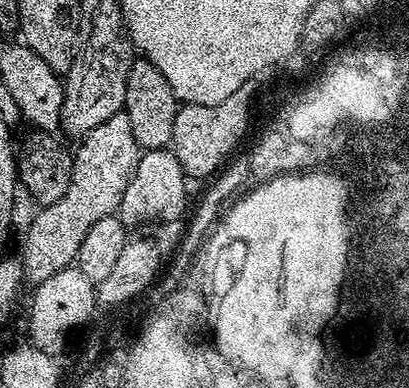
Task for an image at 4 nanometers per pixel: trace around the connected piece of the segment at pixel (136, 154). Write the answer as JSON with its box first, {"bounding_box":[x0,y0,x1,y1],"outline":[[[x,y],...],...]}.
{"bounding_box":[19,111,143,282],"outline":[[[124,111],[111,115],[107,123],[99,123],[99,127],[80,138],[78,145],[81,146],[72,154],[73,173],[66,193],[58,202],[44,206],[40,210],[42,213],[35,214],[25,233],[25,246],[21,249],[19,260],[26,282],[46,281],[51,279],[51,275],[70,268],[76,262],[77,252],[87,239],[87,231],[91,231],[99,219],[118,212],[124,192],[143,154]]]}

